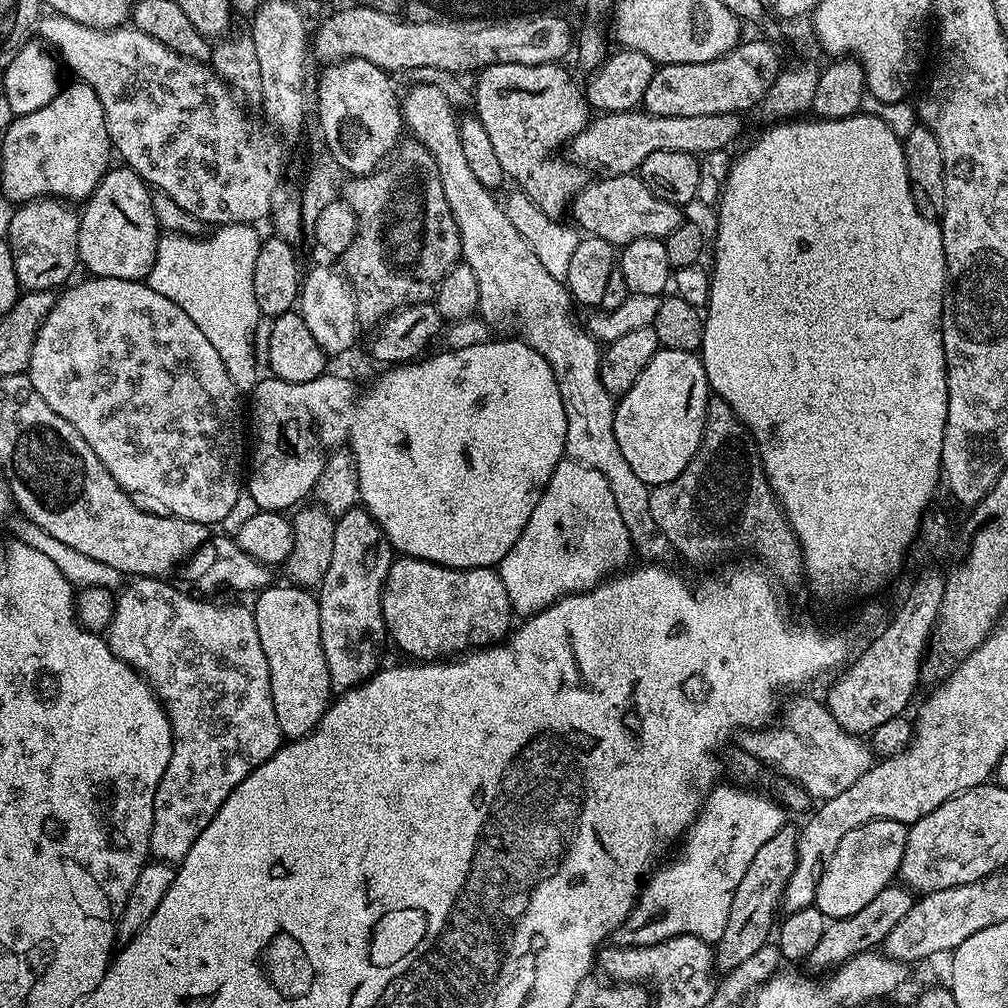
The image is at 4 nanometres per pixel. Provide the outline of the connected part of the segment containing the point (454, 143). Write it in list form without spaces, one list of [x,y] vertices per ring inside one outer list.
[[[439,83],[436,84],[416,84],[408,93],[403,93],[402,96],[402,111],[404,114],[404,127],[410,133],[413,132],[415,139],[423,144],[428,149],[428,153],[434,158],[434,162],[438,166],[438,174],[442,178],[442,190],[446,190],[446,202],[450,202],[450,210],[454,214],[454,222],[460,231],[460,255],[463,263],[470,266],[470,270],[474,270],[474,278],[478,278],[478,298],[480,299],[480,307],[478,309],[479,319],[483,320],[488,325],[489,329],[496,328],[517,328],[519,339],[528,344],[534,350],[538,350],[538,354],[542,354],[542,358],[546,358],[546,362],[550,364],[550,370],[554,370],[554,378],[558,382],[558,390],[562,394],[562,402],[566,406],[566,452],[571,459],[578,461],[580,464],[590,466],[594,470],[598,470],[598,474],[602,474],[602,478],[606,478],[606,482],[610,482],[610,490],[614,490],[614,502],[618,502],[618,514],[622,514],[622,522],[626,525],[626,530],[632,539],[632,551],[637,557],[641,556],[641,561],[651,562],[661,566],[669,563],[668,559],[673,559],[674,549],[672,543],[662,535],[660,527],[654,522],[654,514],[650,514],[650,488],[642,482],[642,478],[638,478],[638,474],[634,474],[634,470],[630,470],[630,462],[626,462],[626,457],[622,454],[622,450],[618,450],[618,438],[614,438],[614,414],[616,413],[617,401],[608,393],[606,386],[602,386],[602,378],[600,377],[600,361],[602,359],[602,348],[597,341],[593,340],[588,335],[583,327],[576,325],[576,320],[572,317],[572,308],[574,309],[574,301],[566,287],[565,281],[554,278],[554,274],[549,274],[546,266],[542,266],[542,262],[538,262],[538,254],[534,254],[534,250],[530,250],[530,246],[526,242],[526,238],[522,238],[522,234],[518,234],[518,230],[514,230],[514,222],[510,222],[510,218],[504,213],[501,201],[495,200],[493,193],[486,186],[482,186],[478,182],[478,178],[474,178],[473,171],[470,170],[470,162],[466,162],[466,153],[462,151],[462,142],[460,141],[460,122],[458,119],[457,109],[454,107],[443,87]]]

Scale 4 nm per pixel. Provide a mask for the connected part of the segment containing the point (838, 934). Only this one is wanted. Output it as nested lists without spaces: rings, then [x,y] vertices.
[[[889,886],[882,890],[882,894],[878,894],[878,898],[874,898],[867,906],[862,906],[858,914],[825,923],[822,942],[818,942],[818,946],[814,946],[814,950],[808,955],[807,967],[829,967],[828,969],[835,970],[860,952],[879,949],[890,930],[894,930],[894,926],[898,926],[898,922],[902,922],[902,918],[910,914],[913,903],[914,896],[909,889],[903,886]]]

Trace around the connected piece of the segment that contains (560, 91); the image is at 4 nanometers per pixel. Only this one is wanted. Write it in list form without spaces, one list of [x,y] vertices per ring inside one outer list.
[[[560,62],[490,65],[478,72],[476,92],[474,88],[474,115],[486,126],[505,177],[553,218],[569,211],[576,193],[586,184],[583,171],[564,168],[562,161],[552,157],[560,148],[560,136],[576,137],[590,123],[585,89],[572,81],[564,66]]]

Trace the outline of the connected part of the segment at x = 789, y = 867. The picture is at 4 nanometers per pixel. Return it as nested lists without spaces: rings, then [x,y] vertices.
[[[785,826],[780,828],[778,834],[774,834],[774,838],[770,838],[770,842],[764,843],[758,849],[758,854],[754,854],[746,874],[742,874],[742,882],[738,882],[738,890],[734,890],[734,902],[730,902],[730,914],[726,918],[726,930],[722,930],[722,938],[715,941],[714,944],[716,953],[715,967],[717,969],[722,968],[723,970],[721,971],[724,972],[731,971],[734,966],[739,966],[742,962],[746,962],[746,958],[750,958],[753,954],[758,954],[758,950],[762,950],[762,946],[769,943],[774,932],[774,925],[778,920],[776,911],[779,913],[782,908],[786,882],[790,882],[790,874],[794,874],[794,862],[796,861],[796,851],[798,850],[797,835],[798,832],[795,827]]]

